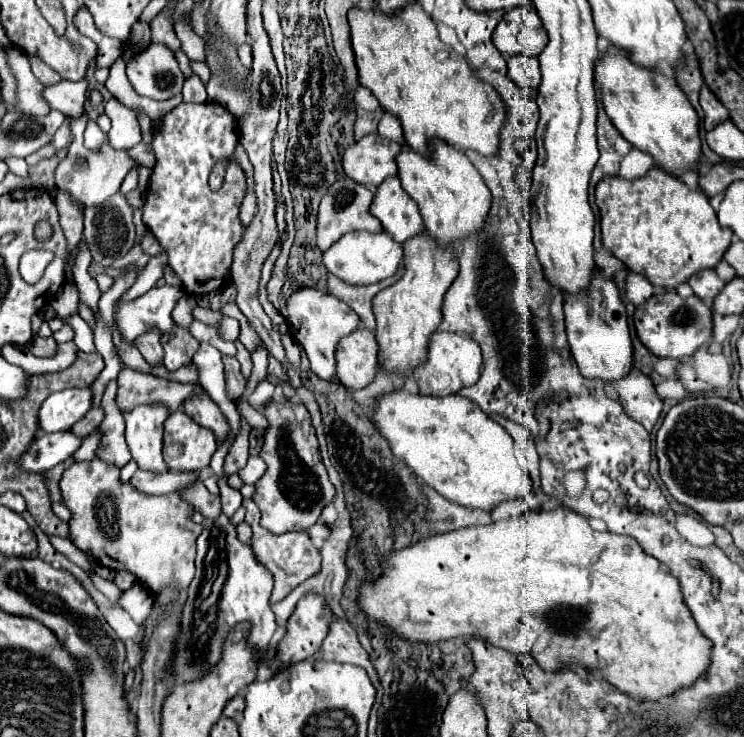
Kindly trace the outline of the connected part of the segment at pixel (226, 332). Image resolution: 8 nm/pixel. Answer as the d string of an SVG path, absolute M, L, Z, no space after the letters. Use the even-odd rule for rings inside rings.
M225 318L223 322L219 322L219 332L223 334L225 340L237 340L241 332L241 324L235 318Z

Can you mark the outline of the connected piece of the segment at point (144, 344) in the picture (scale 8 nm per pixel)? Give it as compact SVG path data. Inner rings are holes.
M151 330L151 332L147 332L147 334L143 334L134 340L134 344L137 344L145 362L151 366L163 364L163 348L161 348L159 338L161 338L161 334L157 330Z

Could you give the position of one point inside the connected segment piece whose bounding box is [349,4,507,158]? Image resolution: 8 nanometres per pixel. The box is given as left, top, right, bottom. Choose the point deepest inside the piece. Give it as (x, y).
(436, 96)

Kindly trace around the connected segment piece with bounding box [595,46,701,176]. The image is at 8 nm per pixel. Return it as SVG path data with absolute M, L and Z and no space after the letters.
M613 46L611 52L605 52L595 62L595 84L599 84L601 90L601 102L603 108L607 106L607 116L611 118L613 126L629 140L635 148L641 148L643 152L649 152L653 160L673 176L681 176L685 170L693 168L701 158L701 140L699 140L699 116L695 108L689 104L685 92L677 86L673 78L663 76L657 70L643 68L635 64L627 50Z

